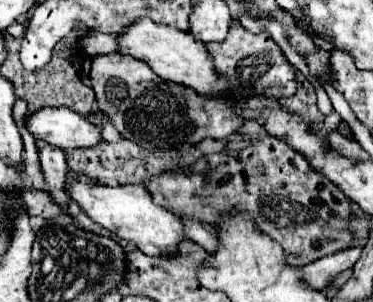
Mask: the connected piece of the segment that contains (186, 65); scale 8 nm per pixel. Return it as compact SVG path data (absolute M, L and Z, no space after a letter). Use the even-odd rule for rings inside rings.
M148 17L136 19L134 23L126 25L118 33L118 53L130 55L134 59L148 63L158 77L186 85L186 87L192 87L192 89L200 91L200 95L222 95L228 91L228 83L224 83L214 73L212 59L210 59L204 43L194 41L194 37L186 31L166 27L166 25L156 25Z

